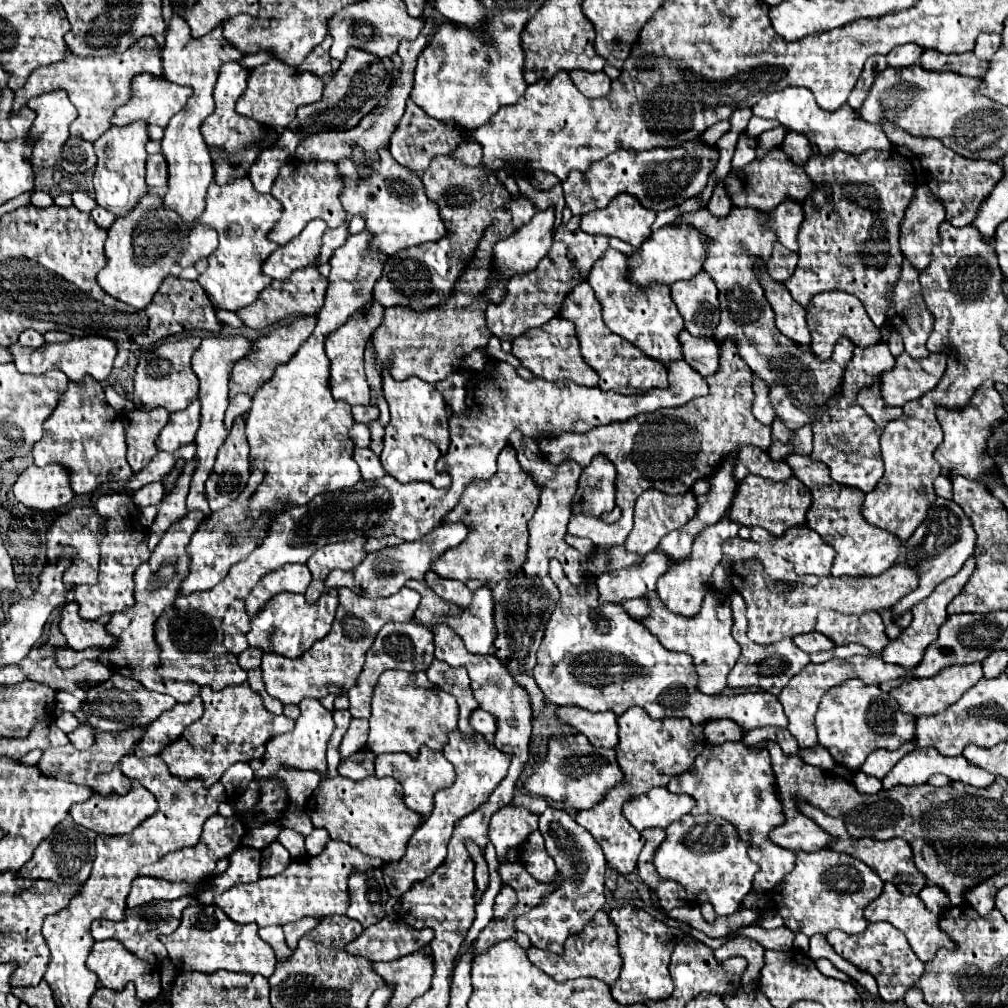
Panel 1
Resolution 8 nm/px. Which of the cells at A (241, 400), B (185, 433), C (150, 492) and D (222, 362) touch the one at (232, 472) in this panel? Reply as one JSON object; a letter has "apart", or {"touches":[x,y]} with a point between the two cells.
{"A":{"touches":[233,421]},"B":"apart","C":"apart","D":{"touches":[209,474]}}

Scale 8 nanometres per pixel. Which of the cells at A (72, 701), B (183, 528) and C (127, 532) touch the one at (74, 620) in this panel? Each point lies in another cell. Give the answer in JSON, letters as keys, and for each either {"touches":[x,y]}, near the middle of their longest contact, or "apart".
{"A":"apart","B":{"touches":[111,632]},"C":{"touches":[87,618]}}

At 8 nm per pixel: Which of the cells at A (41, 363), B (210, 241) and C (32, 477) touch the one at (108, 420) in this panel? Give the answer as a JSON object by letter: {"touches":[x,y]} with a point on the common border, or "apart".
{"A":{"touches":[89,375]},"B":"apart","C":{"touches":[62,466]}}

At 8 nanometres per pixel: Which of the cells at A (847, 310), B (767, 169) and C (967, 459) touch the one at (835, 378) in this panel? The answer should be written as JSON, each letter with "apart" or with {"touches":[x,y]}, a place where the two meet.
{"A":{"touches":[833,348]},"B":{"touches":[747,207]},"C":"apart"}

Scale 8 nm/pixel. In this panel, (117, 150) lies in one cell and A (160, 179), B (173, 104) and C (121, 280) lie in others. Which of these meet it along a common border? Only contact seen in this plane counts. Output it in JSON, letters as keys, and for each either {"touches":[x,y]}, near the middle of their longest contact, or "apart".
{"A":{"touches":[145,173]},"B":{"touches":[133,122]},"C":{"touches":[133,206]}}

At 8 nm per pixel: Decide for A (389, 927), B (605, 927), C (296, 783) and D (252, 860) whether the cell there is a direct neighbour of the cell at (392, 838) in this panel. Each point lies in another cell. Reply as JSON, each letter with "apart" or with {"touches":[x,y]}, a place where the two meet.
{"A":"apart","B":"apart","C":{"touches":[312,792]},"D":"apart"}

